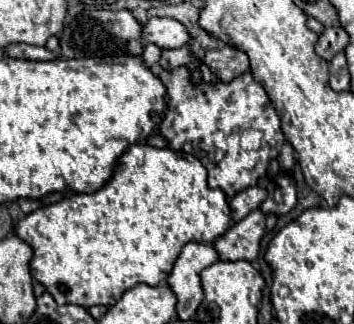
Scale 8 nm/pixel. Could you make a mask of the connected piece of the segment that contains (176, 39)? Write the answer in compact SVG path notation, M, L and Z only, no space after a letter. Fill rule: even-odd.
M153 17L147 23L143 23L143 39L155 43L161 49L177 49L191 41L189 31L175 19L163 19Z

